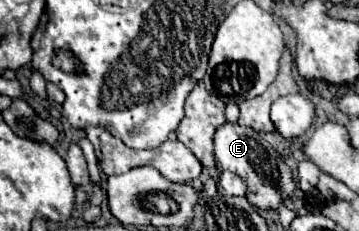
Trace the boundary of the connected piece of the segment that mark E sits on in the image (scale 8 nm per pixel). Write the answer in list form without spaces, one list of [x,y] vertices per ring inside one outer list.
[[[225,123],[219,127],[215,133],[215,157],[221,169],[237,173],[247,183],[247,201],[259,211],[273,211],[295,193],[297,183],[293,181],[289,165],[265,141],[265,137],[251,127],[241,127],[237,123]]]

